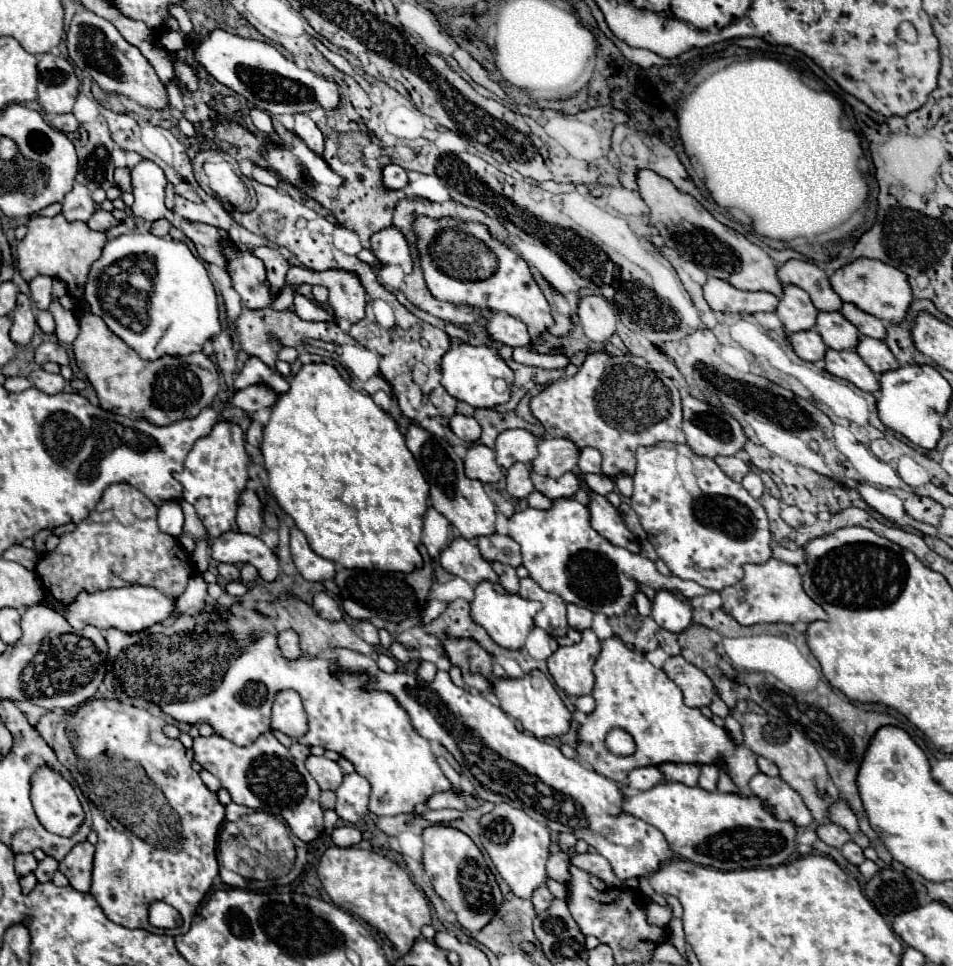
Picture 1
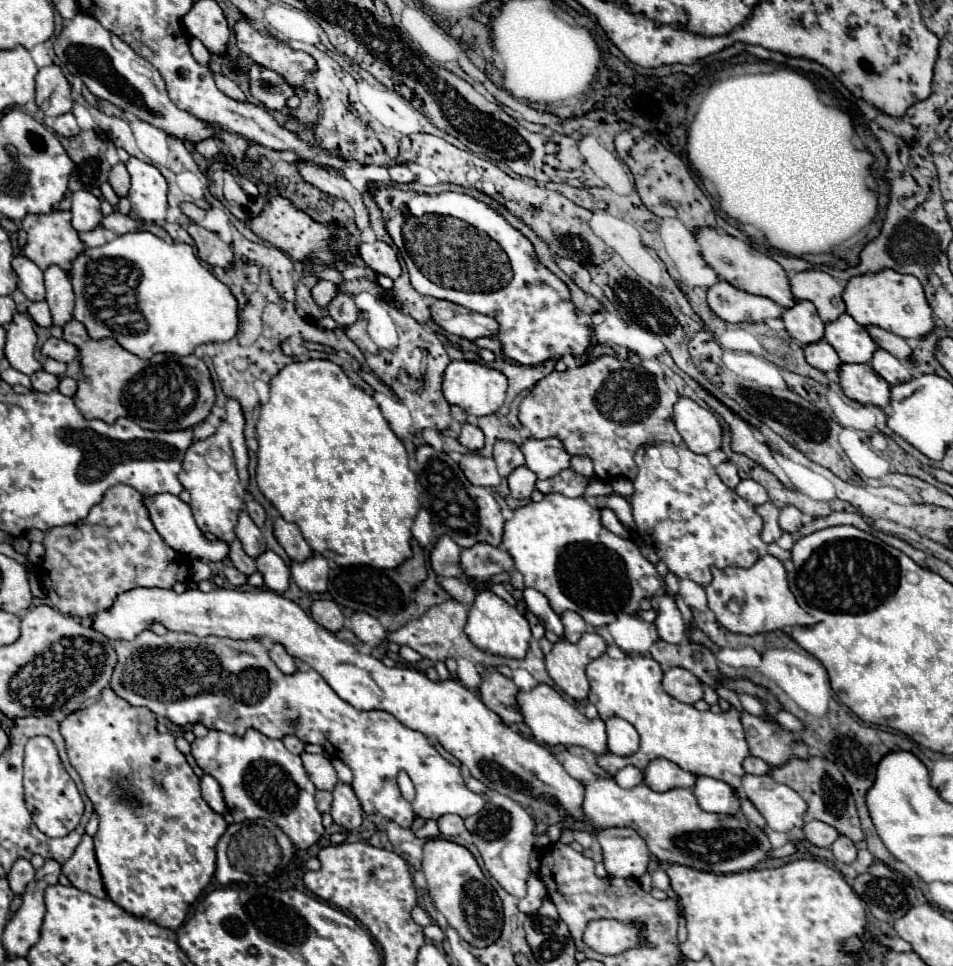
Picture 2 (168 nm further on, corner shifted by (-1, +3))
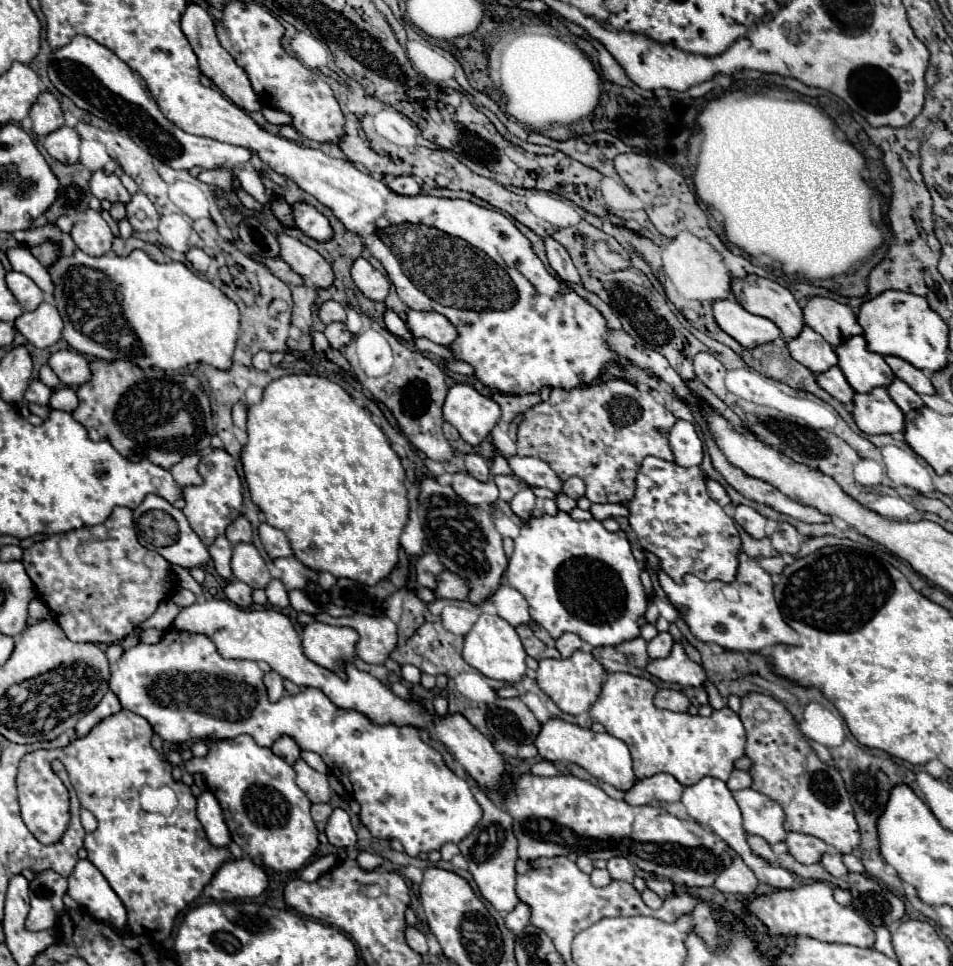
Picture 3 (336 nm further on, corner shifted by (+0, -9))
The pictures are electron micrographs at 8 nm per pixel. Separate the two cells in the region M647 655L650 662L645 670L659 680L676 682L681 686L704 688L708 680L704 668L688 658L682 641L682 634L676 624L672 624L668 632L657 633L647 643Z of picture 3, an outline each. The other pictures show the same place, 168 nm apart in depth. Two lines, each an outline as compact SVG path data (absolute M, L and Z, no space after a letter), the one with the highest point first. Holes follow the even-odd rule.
M672 624L668 631L673 639L673 647L667 658L650 660L645 670L659 680L665 682L676 682L681 686L704 688L708 680L704 668L688 658L682 641L682 634L676 624Z
M668 632L657 633L657 636L647 643L647 655L650 660L667 658L673 647L673 639Z

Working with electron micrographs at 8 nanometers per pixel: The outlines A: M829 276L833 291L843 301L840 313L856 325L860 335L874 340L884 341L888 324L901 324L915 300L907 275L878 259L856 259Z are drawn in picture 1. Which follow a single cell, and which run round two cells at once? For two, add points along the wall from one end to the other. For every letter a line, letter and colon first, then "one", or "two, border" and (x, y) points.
A: two, border (843, 304), (845, 302), (852, 303), (860, 310), (880, 318), (887, 324)

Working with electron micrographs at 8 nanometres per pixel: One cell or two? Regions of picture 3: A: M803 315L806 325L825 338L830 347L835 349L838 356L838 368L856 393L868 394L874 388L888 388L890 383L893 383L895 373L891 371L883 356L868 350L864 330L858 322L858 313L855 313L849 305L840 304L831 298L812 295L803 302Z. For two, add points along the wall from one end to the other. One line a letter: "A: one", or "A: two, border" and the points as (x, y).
A: two, border (863, 335), (853, 335), (835, 349)

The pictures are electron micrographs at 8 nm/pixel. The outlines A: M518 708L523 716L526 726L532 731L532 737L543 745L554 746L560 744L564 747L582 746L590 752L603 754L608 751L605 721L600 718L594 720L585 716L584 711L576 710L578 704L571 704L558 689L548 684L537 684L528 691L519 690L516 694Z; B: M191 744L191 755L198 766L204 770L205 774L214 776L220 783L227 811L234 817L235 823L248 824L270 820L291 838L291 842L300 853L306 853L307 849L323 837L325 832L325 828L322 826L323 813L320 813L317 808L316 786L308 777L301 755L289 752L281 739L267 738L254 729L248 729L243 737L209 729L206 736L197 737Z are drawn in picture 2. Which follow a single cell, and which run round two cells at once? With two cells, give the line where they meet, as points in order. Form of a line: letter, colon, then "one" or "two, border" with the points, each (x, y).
A: one
B: one

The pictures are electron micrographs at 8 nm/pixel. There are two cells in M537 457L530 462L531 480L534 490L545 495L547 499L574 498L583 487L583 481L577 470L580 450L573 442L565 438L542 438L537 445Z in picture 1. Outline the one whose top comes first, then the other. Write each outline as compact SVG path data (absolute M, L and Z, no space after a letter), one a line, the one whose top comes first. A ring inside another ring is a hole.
M542 438L537 445L537 457L530 462L530 470L546 477L561 477L577 469L580 450L565 438Z
M577 469L556 478L531 472L531 480L535 491L552 500L574 498L574 495L579 492L579 488L583 487L583 481L579 477Z

